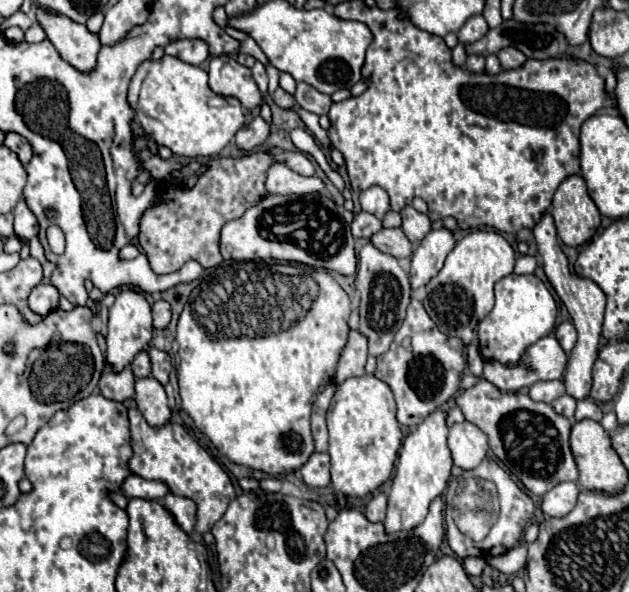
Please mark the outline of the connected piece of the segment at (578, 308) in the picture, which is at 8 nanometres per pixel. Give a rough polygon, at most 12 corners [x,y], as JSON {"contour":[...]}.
{"contour":[[550,212],[532,230],[544,274],[568,308],[578,342],[566,394],[592,388],[606,296],[570,274]]}

